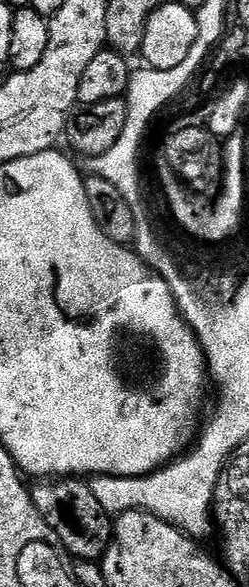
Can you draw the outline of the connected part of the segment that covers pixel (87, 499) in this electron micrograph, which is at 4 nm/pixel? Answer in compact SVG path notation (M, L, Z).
M60 476L55 480L37 481L35 485L31 487L34 508L38 508L42 520L54 528L65 551L81 562L100 562L112 543L114 518L98 504L91 485L80 476Z

